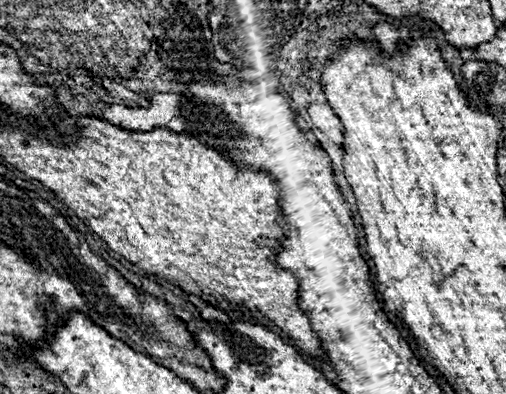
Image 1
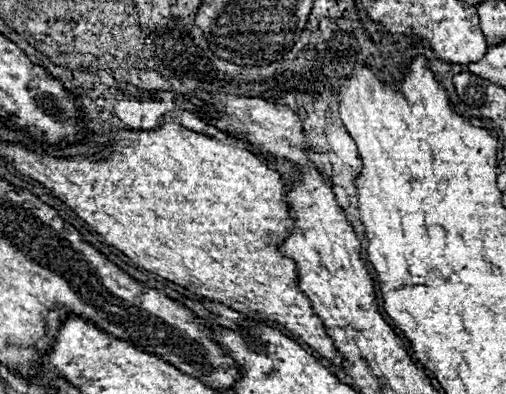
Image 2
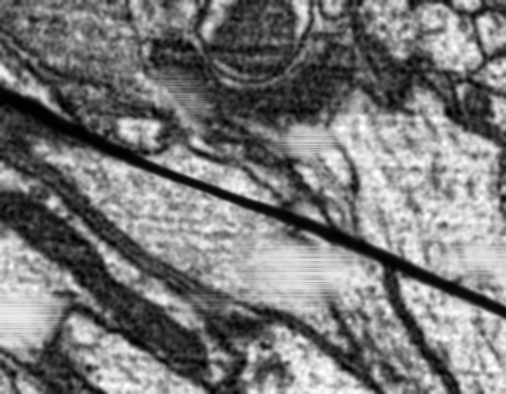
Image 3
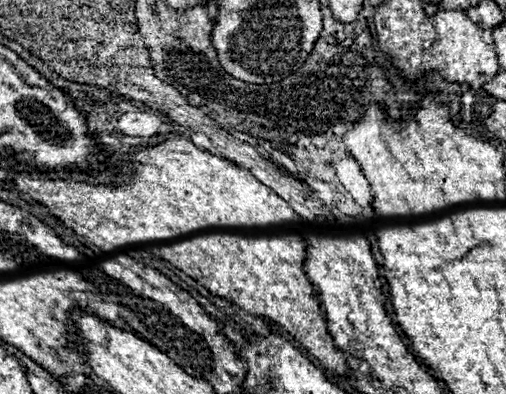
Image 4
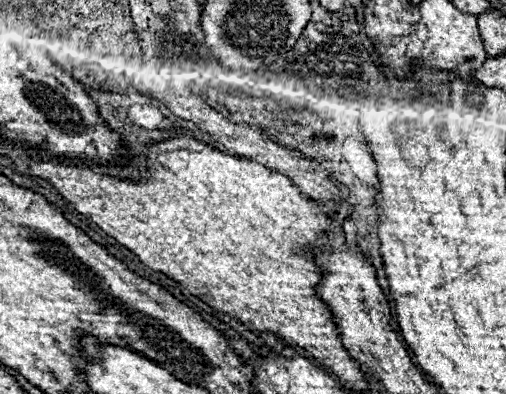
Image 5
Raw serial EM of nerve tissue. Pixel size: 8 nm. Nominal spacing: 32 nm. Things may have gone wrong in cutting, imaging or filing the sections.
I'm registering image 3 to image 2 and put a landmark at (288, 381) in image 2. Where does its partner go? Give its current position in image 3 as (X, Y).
(288, 368)

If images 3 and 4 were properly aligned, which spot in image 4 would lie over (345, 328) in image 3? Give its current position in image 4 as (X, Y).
(330, 338)

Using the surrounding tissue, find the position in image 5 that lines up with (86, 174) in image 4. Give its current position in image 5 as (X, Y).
(95, 160)

